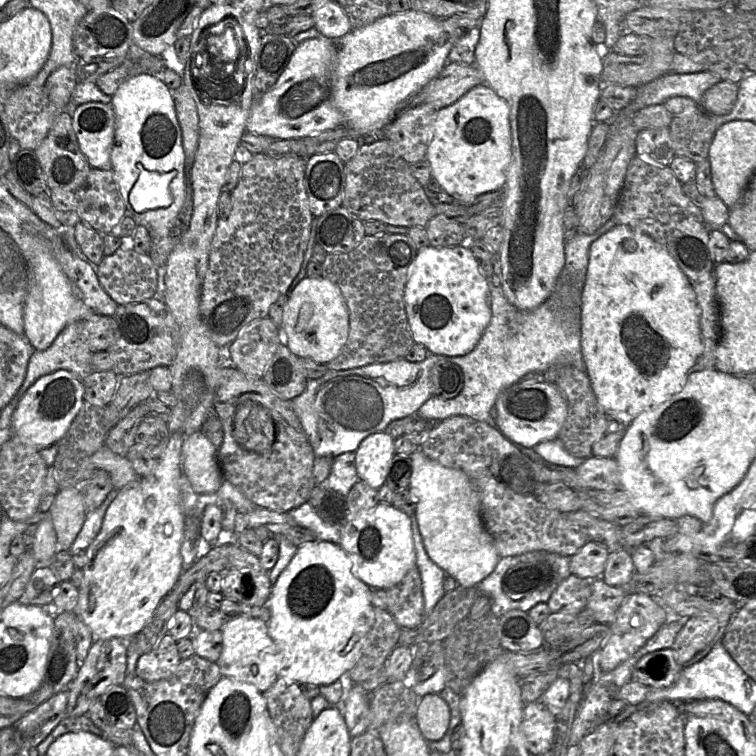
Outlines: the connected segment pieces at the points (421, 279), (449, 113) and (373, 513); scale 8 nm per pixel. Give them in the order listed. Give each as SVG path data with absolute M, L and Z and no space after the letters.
M429 246L418 250L411 266L404 290L406 314L415 343L422 344L430 354L442 356L463 356L471 352L491 319L490 287L482 275L479 261L469 247Z
M480 84L455 103L438 110L432 126L426 159L431 166L431 176L458 204L471 204L485 193L496 191L506 185L507 172L512 161L512 135L508 103L486 85Z
M379 502L375 507L355 515L345 512L339 523L342 523L339 546L351 558L356 577L368 587L389 589L399 584L416 566L411 519L391 504Z

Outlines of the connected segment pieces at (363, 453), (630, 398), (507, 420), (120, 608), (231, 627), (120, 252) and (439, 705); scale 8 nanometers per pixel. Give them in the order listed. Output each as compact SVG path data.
M385 431L370 434L355 451L359 480L379 489L385 484L390 462L395 455L394 438Z
M616 224L590 246L582 292L580 346L598 405L610 419L626 427L639 414L679 392L701 356L700 308L692 282L664 246L630 225Z
M523 378L504 389L494 406L494 425L518 447L533 448L542 441L557 439L567 416L567 403L559 390L539 378Z
M181 434L171 435L150 476L140 476L135 485L118 490L106 510L99 533L86 549L88 562L83 568L83 581L74 612L92 631L93 642L109 638L129 639L139 633L183 572L180 553L185 525L180 491L182 445Z
M239 615L226 620L221 628L222 652L217 660L222 677L255 686L265 692L278 677L278 649L269 635L267 624L260 618Z
M121 238L121 240L121 246L112 255L104 256L97 265L94 265L101 286L119 305L153 298L158 282L156 266L148 254L133 249L131 238Z
M439 693L420 698L416 713L419 730L427 741L437 741L446 733L450 722L450 709Z

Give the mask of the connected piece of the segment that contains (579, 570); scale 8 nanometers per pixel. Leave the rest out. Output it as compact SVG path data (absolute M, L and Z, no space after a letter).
M590 540L570 557L570 572L583 579L601 577L611 550L604 544Z

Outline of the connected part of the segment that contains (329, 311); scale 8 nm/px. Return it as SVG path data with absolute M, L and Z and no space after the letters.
M322 276L305 277L289 296L280 329L283 343L293 354L320 364L329 363L349 335L349 311L339 287Z

